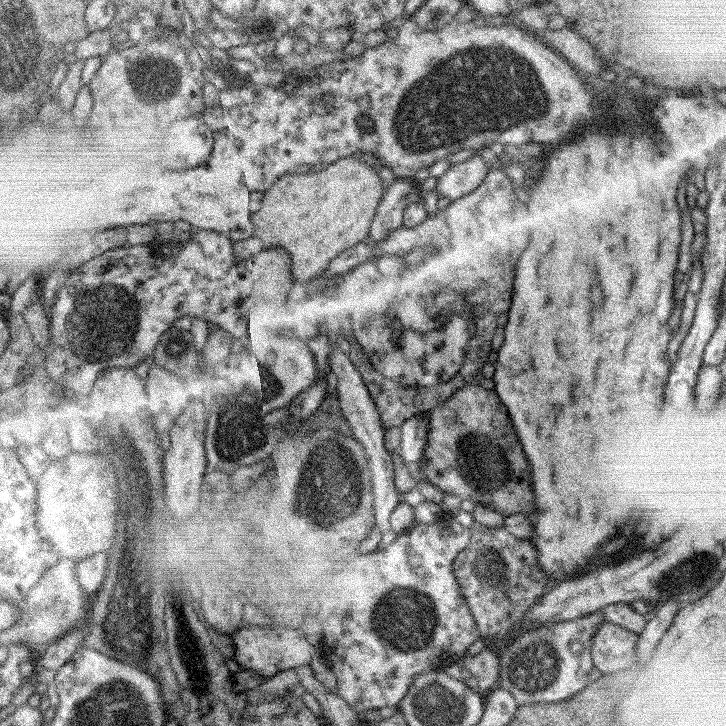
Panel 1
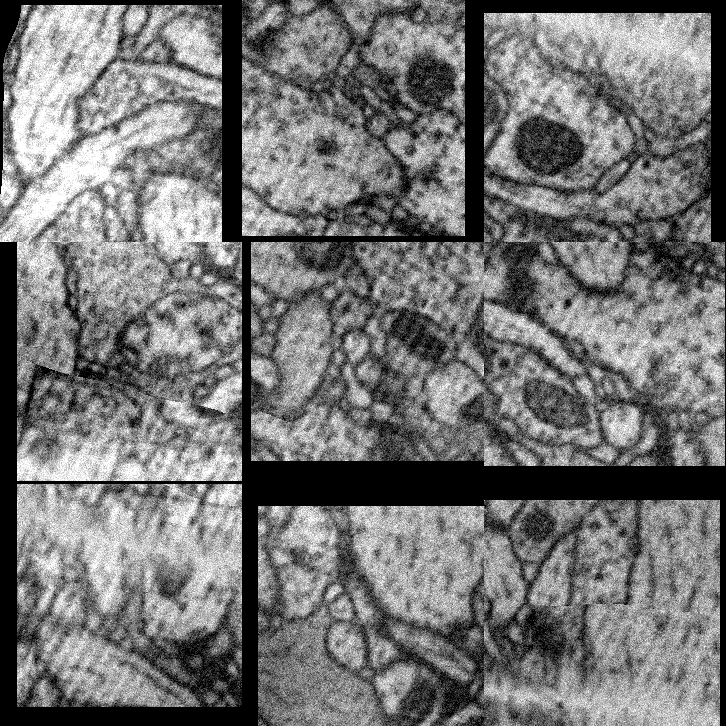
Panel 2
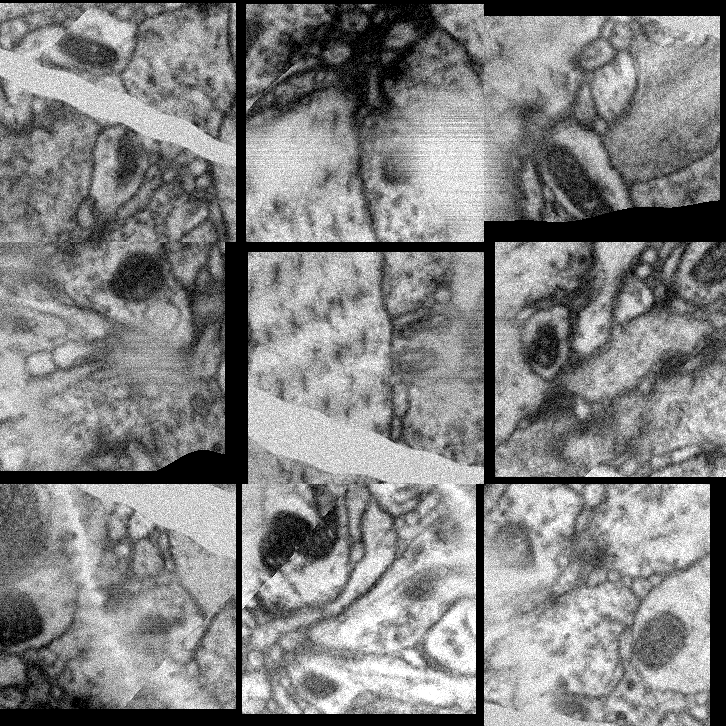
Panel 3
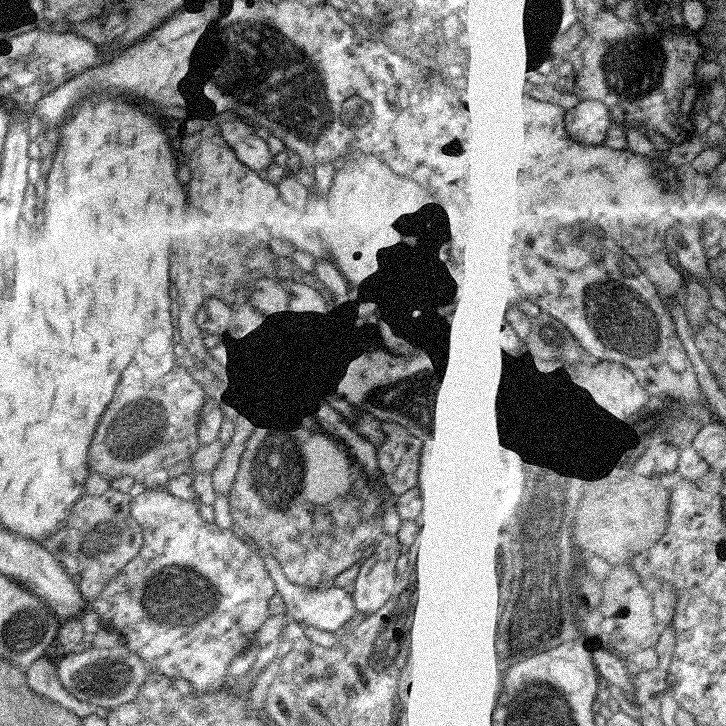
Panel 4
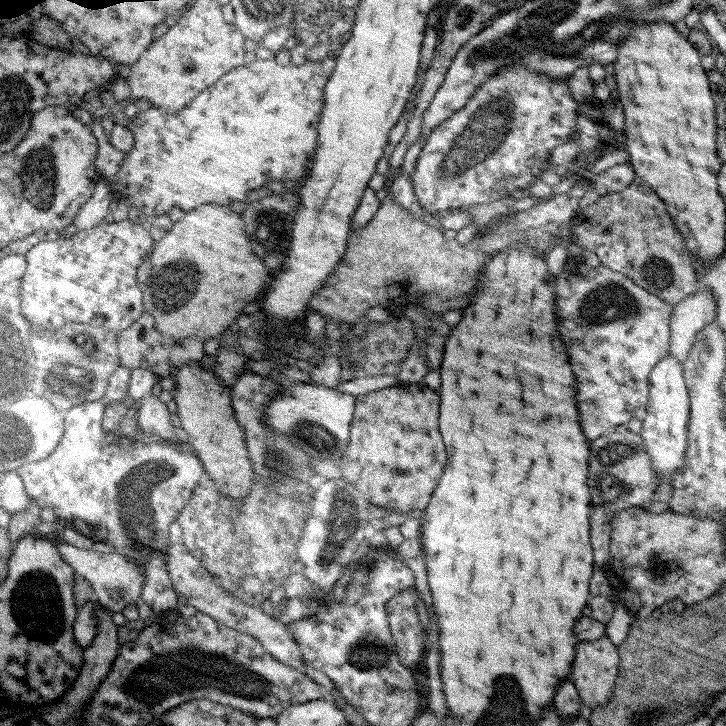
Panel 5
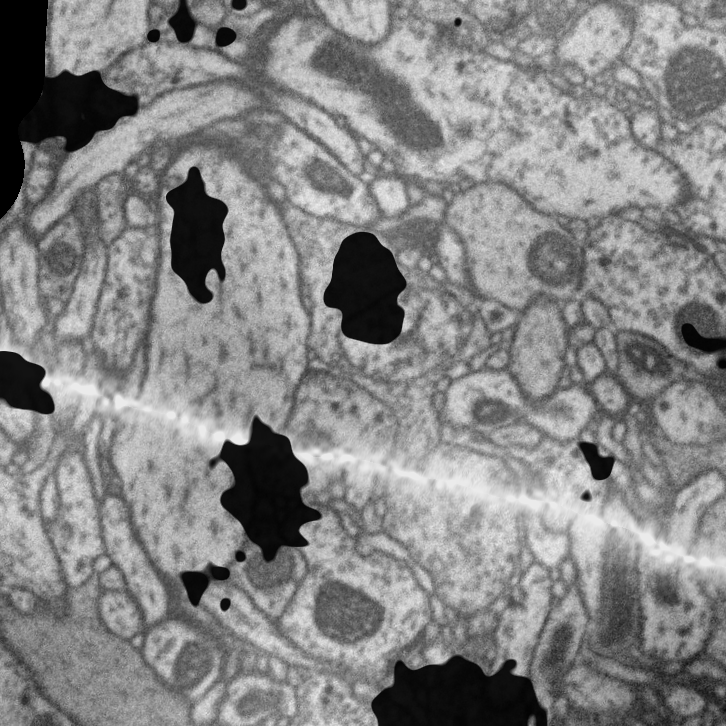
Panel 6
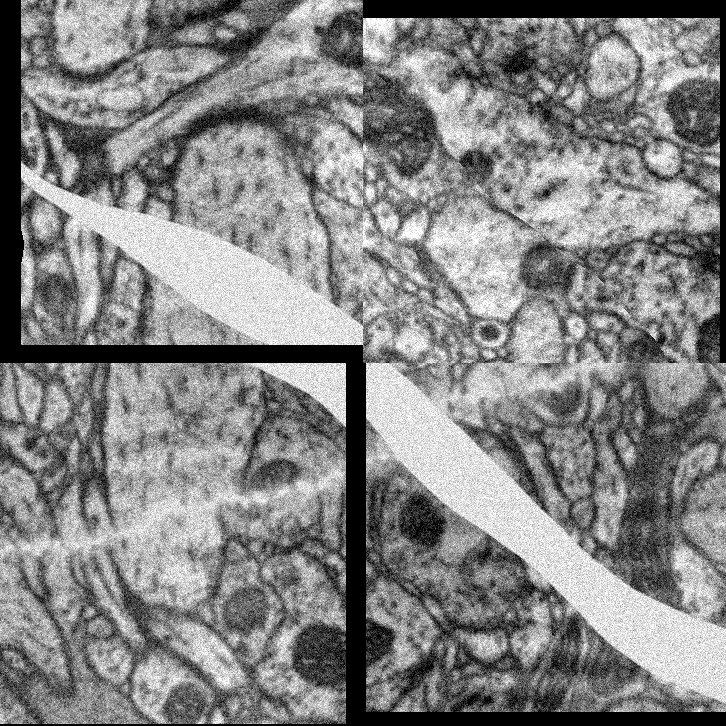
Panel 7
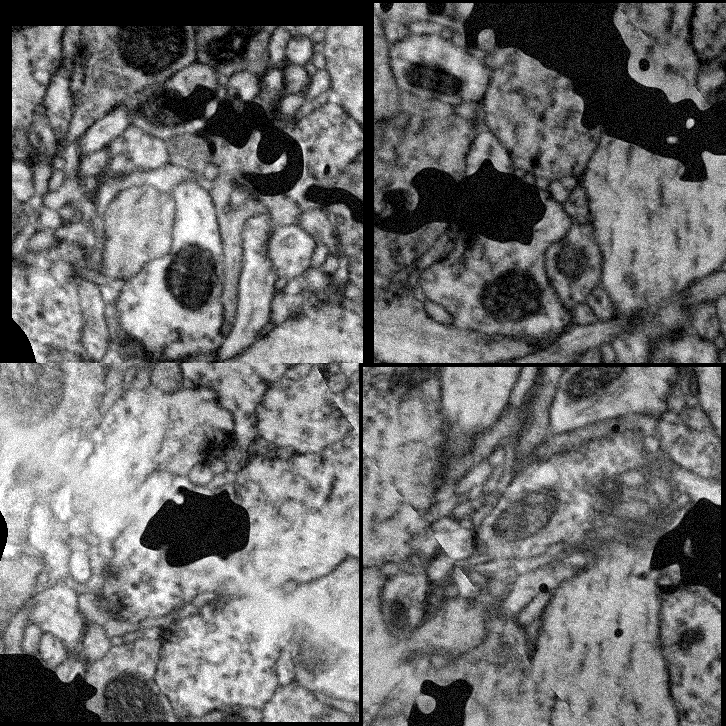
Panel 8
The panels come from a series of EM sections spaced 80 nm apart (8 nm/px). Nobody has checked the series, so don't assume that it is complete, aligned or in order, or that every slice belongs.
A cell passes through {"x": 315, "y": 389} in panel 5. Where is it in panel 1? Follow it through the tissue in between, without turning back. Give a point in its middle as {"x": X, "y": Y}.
{"x": 255, "y": 413}

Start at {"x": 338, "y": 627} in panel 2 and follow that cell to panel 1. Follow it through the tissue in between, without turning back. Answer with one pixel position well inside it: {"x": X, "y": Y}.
{"x": 613, "y": 648}

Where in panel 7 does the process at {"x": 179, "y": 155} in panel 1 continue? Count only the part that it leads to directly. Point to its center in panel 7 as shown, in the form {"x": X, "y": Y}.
{"x": 662, "y": 159}

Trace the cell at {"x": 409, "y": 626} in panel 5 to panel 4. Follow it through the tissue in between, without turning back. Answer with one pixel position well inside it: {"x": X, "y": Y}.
{"x": 98, "y": 541}

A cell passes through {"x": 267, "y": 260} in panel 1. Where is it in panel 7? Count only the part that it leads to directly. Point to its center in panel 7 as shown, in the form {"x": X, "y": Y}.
{"x": 537, "y": 344}

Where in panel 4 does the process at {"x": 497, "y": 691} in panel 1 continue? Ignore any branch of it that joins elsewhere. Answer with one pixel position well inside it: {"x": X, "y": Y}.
{"x": 43, "y": 678}

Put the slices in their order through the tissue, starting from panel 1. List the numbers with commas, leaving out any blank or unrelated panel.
1, 4, 7, 6, 2, 8, 3, 5

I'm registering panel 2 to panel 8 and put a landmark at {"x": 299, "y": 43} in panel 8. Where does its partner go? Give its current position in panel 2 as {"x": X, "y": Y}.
{"x": 359, "y": 340}

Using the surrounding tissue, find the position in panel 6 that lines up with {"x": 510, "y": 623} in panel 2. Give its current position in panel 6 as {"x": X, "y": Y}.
{"x": 71, "y": 367}

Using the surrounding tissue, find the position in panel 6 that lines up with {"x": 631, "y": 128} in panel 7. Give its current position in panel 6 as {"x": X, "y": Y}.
{"x": 619, "y": 96}

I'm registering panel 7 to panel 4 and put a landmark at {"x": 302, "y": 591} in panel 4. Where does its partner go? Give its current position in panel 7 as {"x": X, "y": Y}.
{"x": 462, "y": 630}

